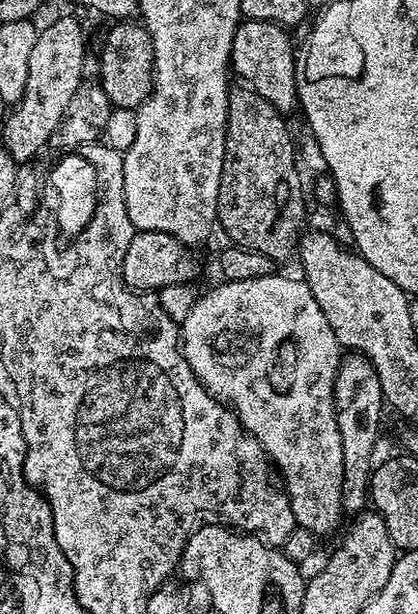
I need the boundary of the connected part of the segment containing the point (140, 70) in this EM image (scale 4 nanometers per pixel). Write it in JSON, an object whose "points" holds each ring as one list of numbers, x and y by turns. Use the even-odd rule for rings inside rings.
{"points":[[120,19,104,37,104,46,98,49,100,73,98,82,106,98,117,109,139,109,152,90,152,68,154,67,154,43,143,24,132,19]]}

